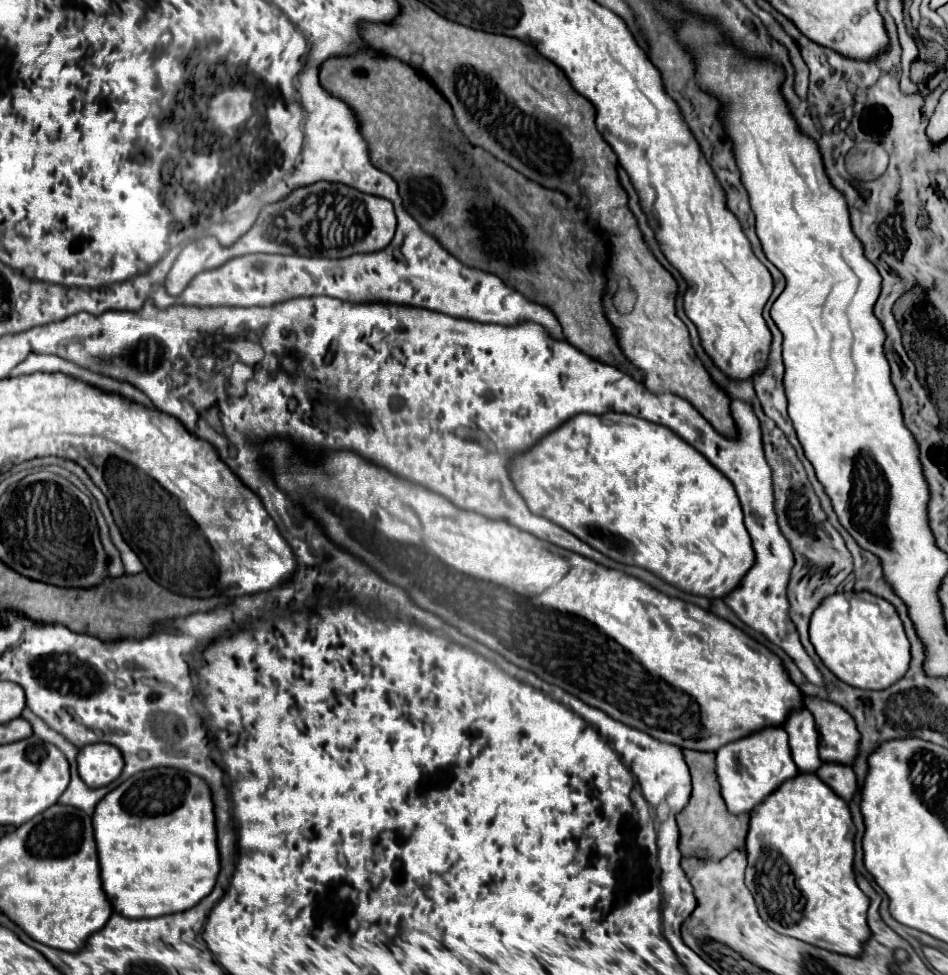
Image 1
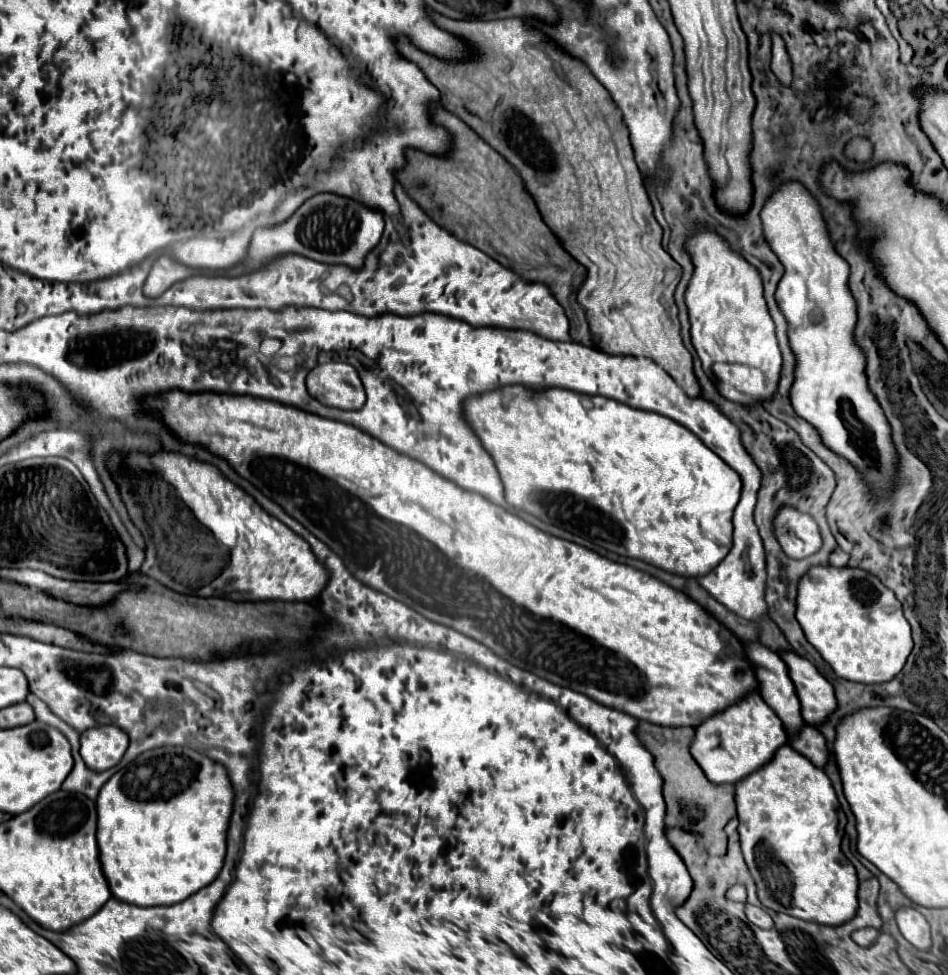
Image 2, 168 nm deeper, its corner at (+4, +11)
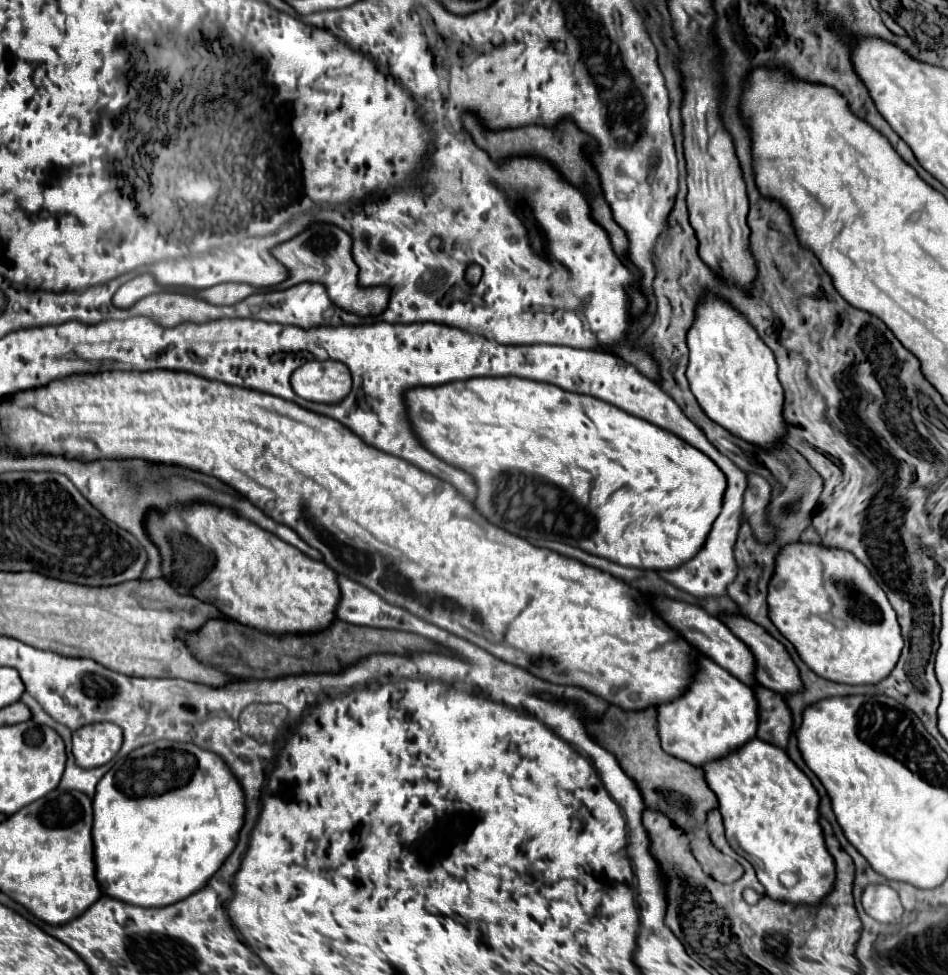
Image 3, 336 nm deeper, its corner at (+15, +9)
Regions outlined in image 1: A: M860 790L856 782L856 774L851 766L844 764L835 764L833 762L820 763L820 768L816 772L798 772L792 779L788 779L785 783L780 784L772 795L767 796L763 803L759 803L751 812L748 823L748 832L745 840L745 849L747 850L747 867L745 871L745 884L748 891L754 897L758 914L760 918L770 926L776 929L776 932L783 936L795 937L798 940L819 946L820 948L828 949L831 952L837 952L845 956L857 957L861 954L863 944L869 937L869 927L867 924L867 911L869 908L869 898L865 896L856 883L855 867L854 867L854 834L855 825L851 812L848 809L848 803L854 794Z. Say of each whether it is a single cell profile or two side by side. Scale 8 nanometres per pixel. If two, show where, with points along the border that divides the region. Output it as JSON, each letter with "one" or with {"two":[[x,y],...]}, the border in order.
{"A":{"two":[[815,772],[831,788],[847,803]]}}

